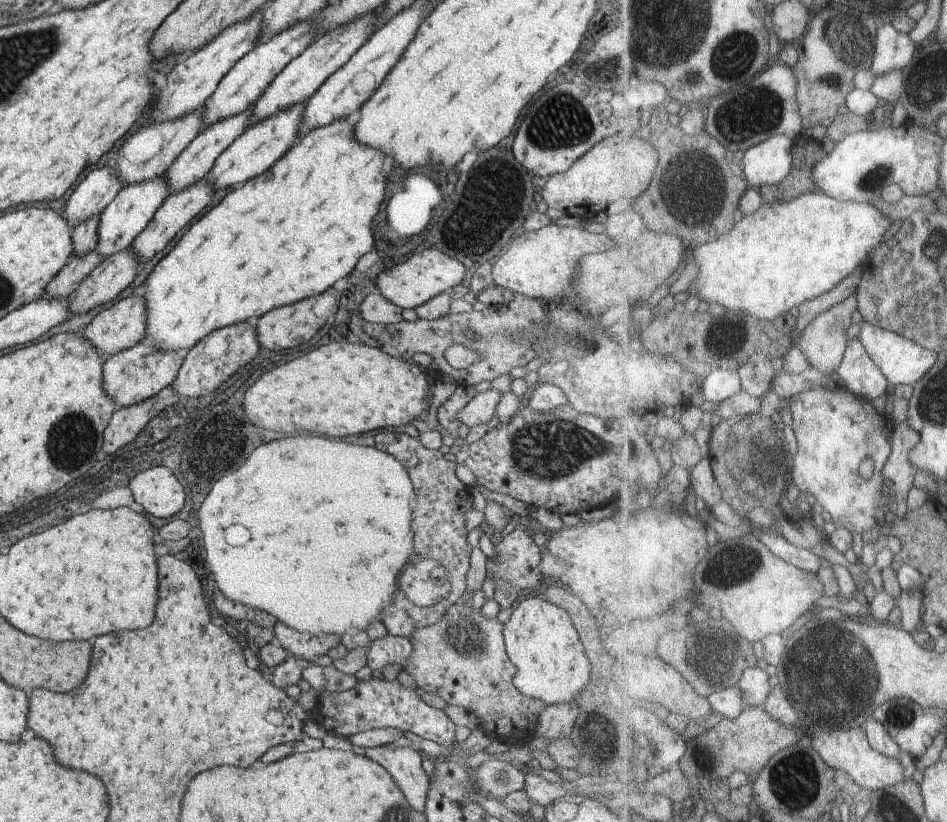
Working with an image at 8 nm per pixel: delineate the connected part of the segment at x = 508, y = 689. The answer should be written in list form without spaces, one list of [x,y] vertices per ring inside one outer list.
[[[460,598],[438,619],[437,623],[419,627],[407,639],[412,646],[406,658],[403,671],[412,679],[417,688],[431,692],[443,699],[449,706],[463,706],[463,710],[478,720],[485,740],[495,740],[515,745],[529,742],[533,736],[529,723],[539,716],[542,703],[532,697],[524,697],[513,685],[515,666],[511,664],[504,652],[502,624],[496,618],[489,619],[480,615],[479,609],[470,608]]]

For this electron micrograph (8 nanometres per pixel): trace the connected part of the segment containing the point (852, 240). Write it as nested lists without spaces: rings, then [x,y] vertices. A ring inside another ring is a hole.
[[[821,190],[793,201],[766,203],[755,214],[744,216],[731,233],[690,252],[689,259],[695,259],[699,272],[689,285],[688,293],[708,304],[720,304],[729,314],[741,310],[757,320],[777,320],[791,308],[799,308],[803,302],[837,288],[859,266],[865,266],[870,253],[882,244],[892,224],[891,216],[881,212],[874,203],[841,202]]]

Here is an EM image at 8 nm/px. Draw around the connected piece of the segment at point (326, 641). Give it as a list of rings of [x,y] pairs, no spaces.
[[[275,621],[273,632],[275,642],[279,642],[288,653],[309,663],[314,660],[315,656],[326,654],[327,648],[331,648],[331,644],[339,643],[339,635],[321,634],[320,636],[300,633],[279,621]]]

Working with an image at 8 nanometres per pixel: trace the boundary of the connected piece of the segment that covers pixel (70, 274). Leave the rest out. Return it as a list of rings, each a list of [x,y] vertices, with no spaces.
[[[94,250],[89,251],[82,257],[71,255],[61,270],[44,286],[44,293],[40,298],[61,299],[67,298],[77,288],[77,285],[101,262],[100,257]]]

